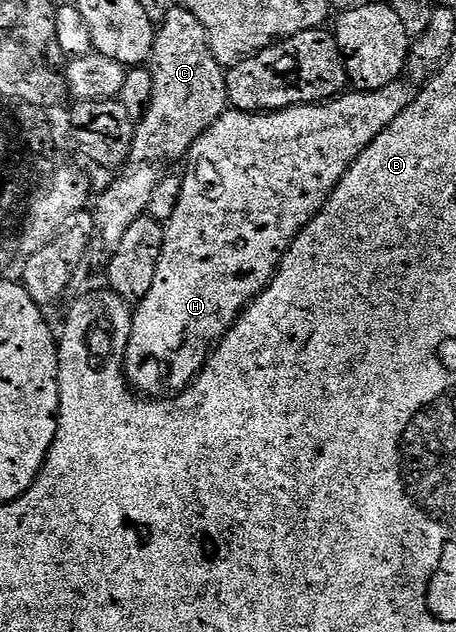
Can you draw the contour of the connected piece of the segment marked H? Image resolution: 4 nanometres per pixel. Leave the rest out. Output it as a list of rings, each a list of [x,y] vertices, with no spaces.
[[[400,78],[378,91],[350,90],[324,103],[305,103],[301,107],[287,107],[284,111],[250,113],[227,109],[193,142],[187,162],[197,168],[189,167],[185,173],[183,172],[181,196],[175,205],[174,215],[163,227],[165,240],[161,242],[161,256],[155,269],[155,279],[151,281],[151,289],[145,294],[145,298],[136,304],[137,312],[134,313],[133,324],[129,327],[129,344],[125,347],[123,374],[134,392],[145,397],[169,397],[174,393],[184,391],[200,375],[201,368],[205,366],[211,352],[225,338],[225,334],[237,322],[242,311],[269,286],[281,265],[281,258],[293,244],[294,237],[300,233],[302,227],[306,227],[321,212],[325,202],[329,200],[329,194],[337,188],[337,183],[349,172],[349,166],[360,157],[363,149],[367,149],[367,145],[371,145],[371,141],[375,141],[375,137],[379,137],[379,133],[383,133],[383,129],[391,125],[391,121],[399,117],[399,113],[403,113],[417,100],[418,88],[405,82],[404,78]]]

